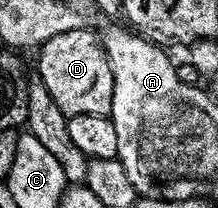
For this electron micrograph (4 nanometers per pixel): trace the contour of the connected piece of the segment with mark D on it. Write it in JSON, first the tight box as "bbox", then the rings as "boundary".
{"bbox":[37,25,113,117],"boundary":[[[80,25],[65,33],[57,33],[43,42],[37,51],[39,54],[37,74],[45,85],[45,89],[49,89],[49,97],[53,97],[53,101],[57,101],[57,109],[61,109],[63,115],[70,117],[93,113],[94,115],[110,116],[113,101],[113,69],[109,69],[107,53],[103,50],[100,36],[86,31],[85,27]]]}

